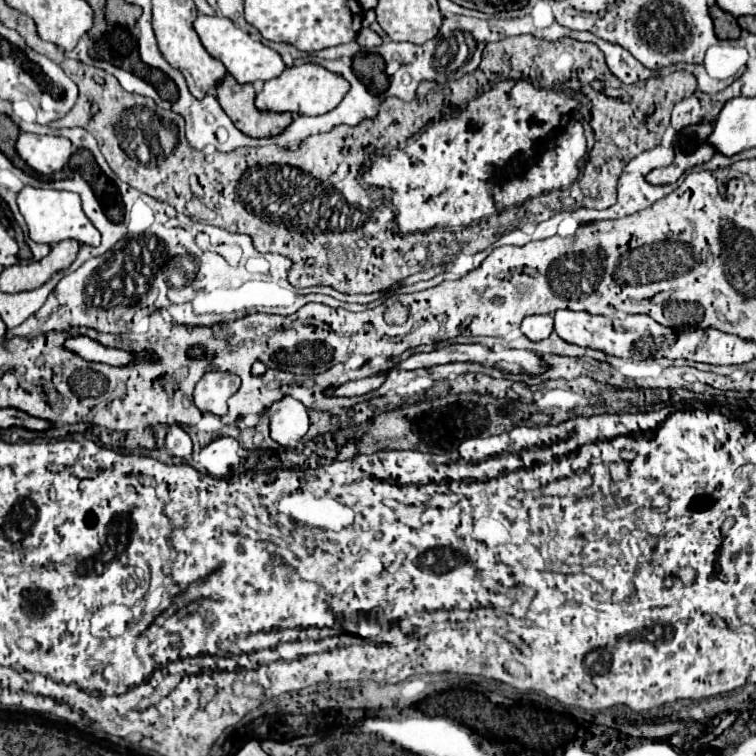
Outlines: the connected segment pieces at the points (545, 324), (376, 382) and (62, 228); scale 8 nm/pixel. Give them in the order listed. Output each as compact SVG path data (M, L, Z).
M531 315L521 323L521 331L531 341L543 341L553 333L553 317L551 315Z
M375 375L375 377L367 377L367 379L359 379L359 381L349 381L345 385L339 385L335 387L333 391L327 391L327 395L365 395L369 391L375 391L379 389L383 383L383 377L381 375Z
M23 187L17 205L21 215L27 221L29 227L29 237L35 243L47 243L47 245L57 245L59 241L65 239L75 239L81 245L89 247L99 247L101 243L101 233L93 227L93 223L87 219L87 215L81 209L81 199L77 193L69 191L55 191L55 189L35 189L35 187Z

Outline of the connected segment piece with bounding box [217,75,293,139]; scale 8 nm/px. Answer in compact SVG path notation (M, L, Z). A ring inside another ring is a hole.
M227 75L217 85L217 101L233 125L245 133L247 137L265 139L283 133L293 117L289 113L263 113L255 107L255 91L253 85L239 85L231 75Z

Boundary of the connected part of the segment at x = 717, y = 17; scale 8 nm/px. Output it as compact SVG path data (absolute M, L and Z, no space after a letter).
M711 5L709 13L715 23L715 35L719 39L739 39L741 37L741 27L737 25L737 19L733 15L721 11L717 5Z

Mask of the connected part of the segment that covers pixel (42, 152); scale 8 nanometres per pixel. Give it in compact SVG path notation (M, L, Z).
M21 133L17 139L19 157L41 175L61 171L73 153L73 145L65 137Z

